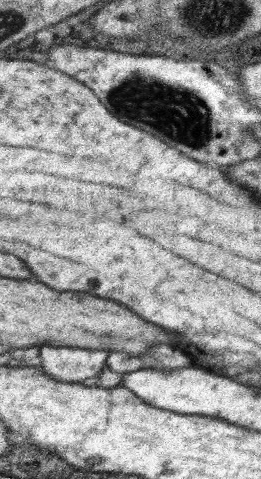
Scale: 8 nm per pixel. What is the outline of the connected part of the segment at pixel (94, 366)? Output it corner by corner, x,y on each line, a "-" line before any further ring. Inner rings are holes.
40,346
40,356
45,374
63,382
82,383
93,378
106,367
110,352
89,350
87,348
59,348
59,346

